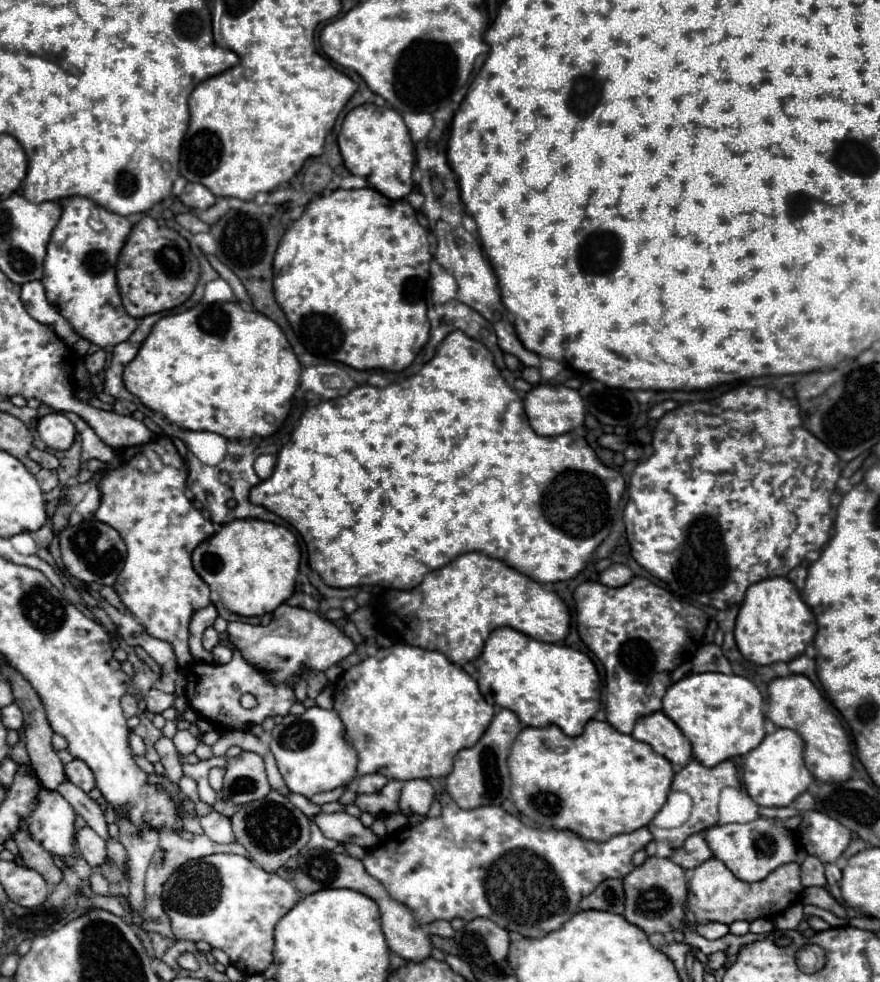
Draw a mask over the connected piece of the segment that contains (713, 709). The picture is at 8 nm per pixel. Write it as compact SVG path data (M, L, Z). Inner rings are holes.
M690 673L676 681L662 699L662 711L690 739L694 757L706 767L726 759L746 755L764 739L762 695L758 687L740 675L724 673Z

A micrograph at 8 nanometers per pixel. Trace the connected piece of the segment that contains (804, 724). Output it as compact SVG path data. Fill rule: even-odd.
M804 675L776 677L768 685L768 719L776 727L786 727L796 731L804 743L804 761L812 775L822 783L842 783L850 779L852 767L852 741L842 727L840 719L834 715L830 703L820 695L812 681Z

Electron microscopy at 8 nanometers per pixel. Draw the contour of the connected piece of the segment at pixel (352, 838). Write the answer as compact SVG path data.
M320 811L318 815L312 817L312 821L320 827L320 831L328 839L334 839L338 843L350 841L350 843L356 843L360 847L372 847L372 845L376 845L380 841L372 833L372 829L366 829L360 823L360 819L348 815L346 811L338 811L338 813L324 813L324 811Z

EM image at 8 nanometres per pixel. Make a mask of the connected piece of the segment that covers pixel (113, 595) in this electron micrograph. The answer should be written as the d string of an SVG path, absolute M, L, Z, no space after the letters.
M102 587L100 589L100 595L110 603L110 605L114 605L116 609L120 609L120 611L126 611L126 607L122 605L122 601L120 601L120 597L118 597L118 593L114 591L114 587Z

